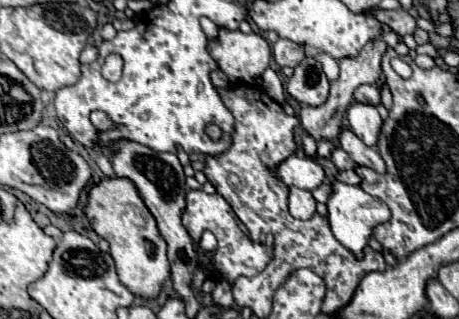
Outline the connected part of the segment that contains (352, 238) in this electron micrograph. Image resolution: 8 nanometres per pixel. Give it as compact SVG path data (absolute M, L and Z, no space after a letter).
M333 182L331 184L333 194L327 200L327 218L333 230L333 236L351 252L355 252L355 256L363 256L363 246L367 246L371 230L375 224L379 222L387 222L389 220L389 208L385 202L381 202L379 198L363 192L359 186L351 186L351 184L343 184L343 182Z

